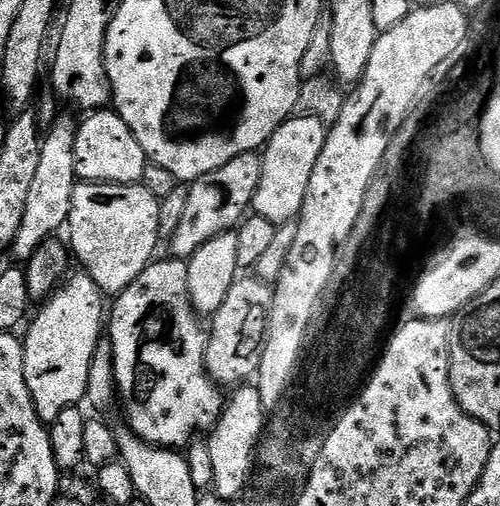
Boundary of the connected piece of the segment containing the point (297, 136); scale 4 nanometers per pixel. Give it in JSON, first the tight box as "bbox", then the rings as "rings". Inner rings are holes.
{"bbox":[252,116,327,224],"rings":[[[315,116],[291,117],[271,136],[263,148],[261,164],[263,173],[259,177],[259,189],[255,189],[252,210],[259,217],[267,217],[267,221],[283,224],[297,219],[303,209],[303,201],[307,197],[307,185],[311,185],[311,173],[315,173],[315,161],[319,161],[319,153],[323,153],[327,126]]]}

